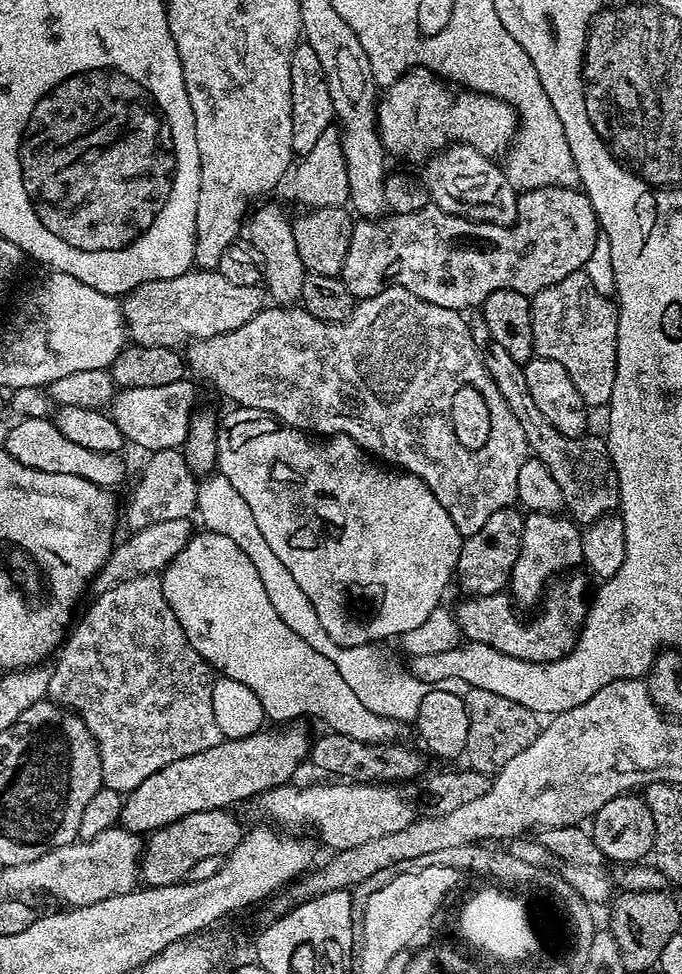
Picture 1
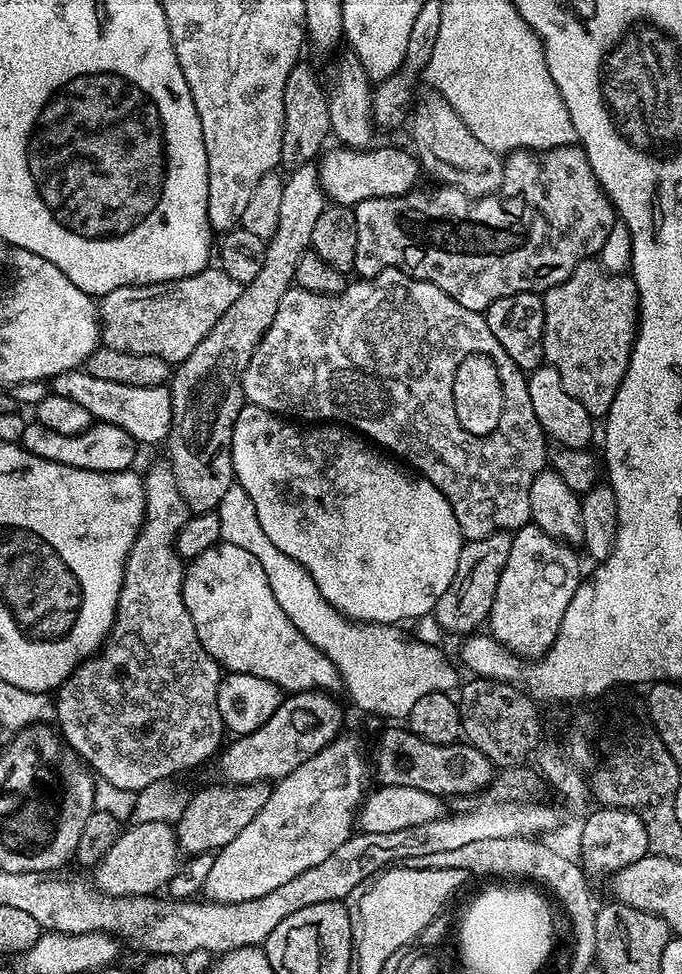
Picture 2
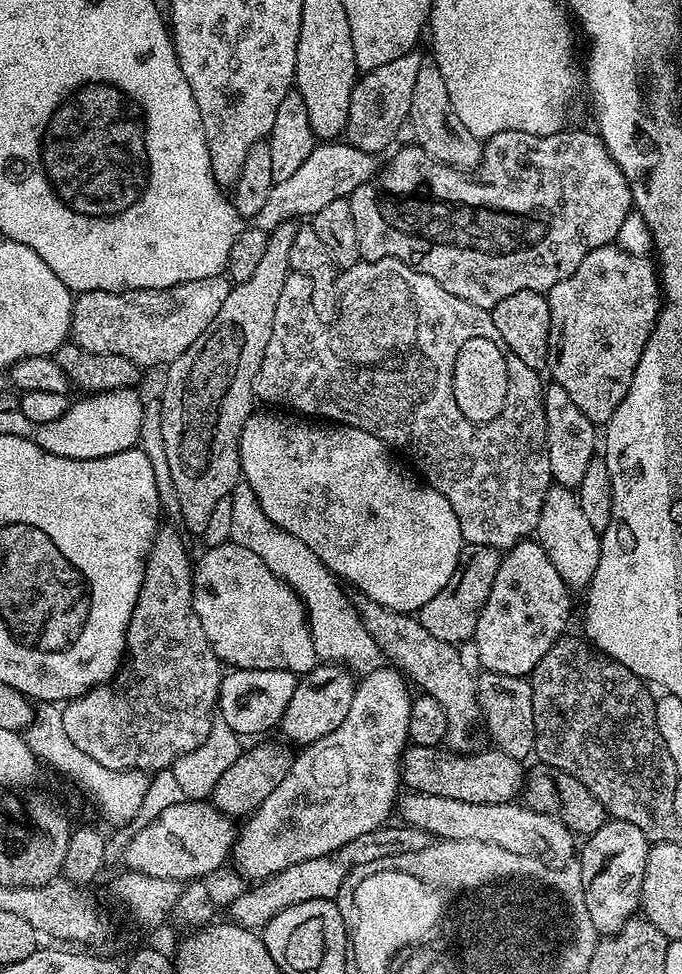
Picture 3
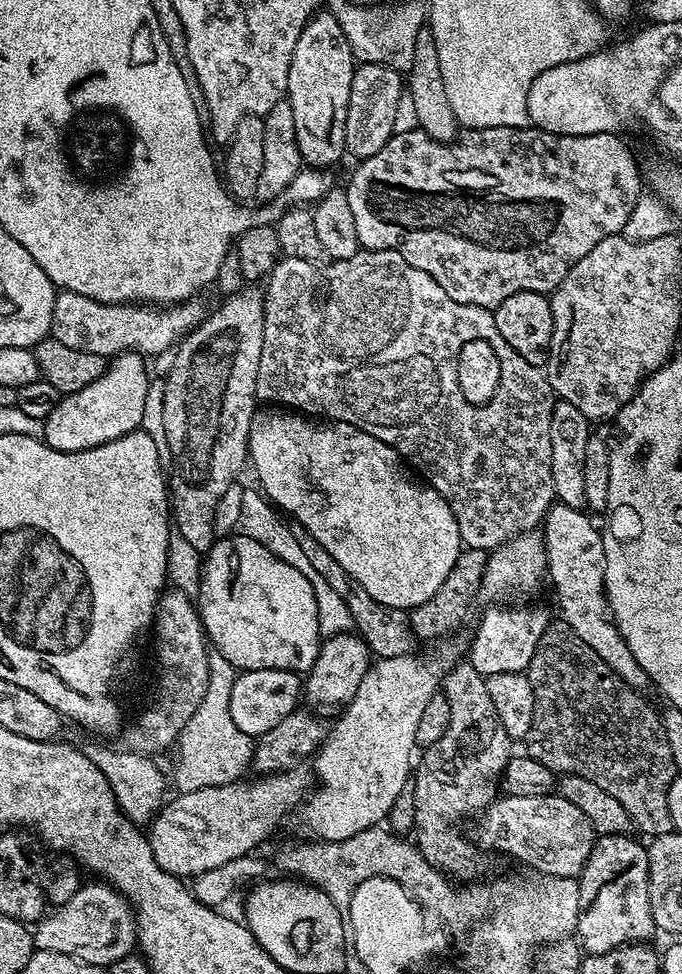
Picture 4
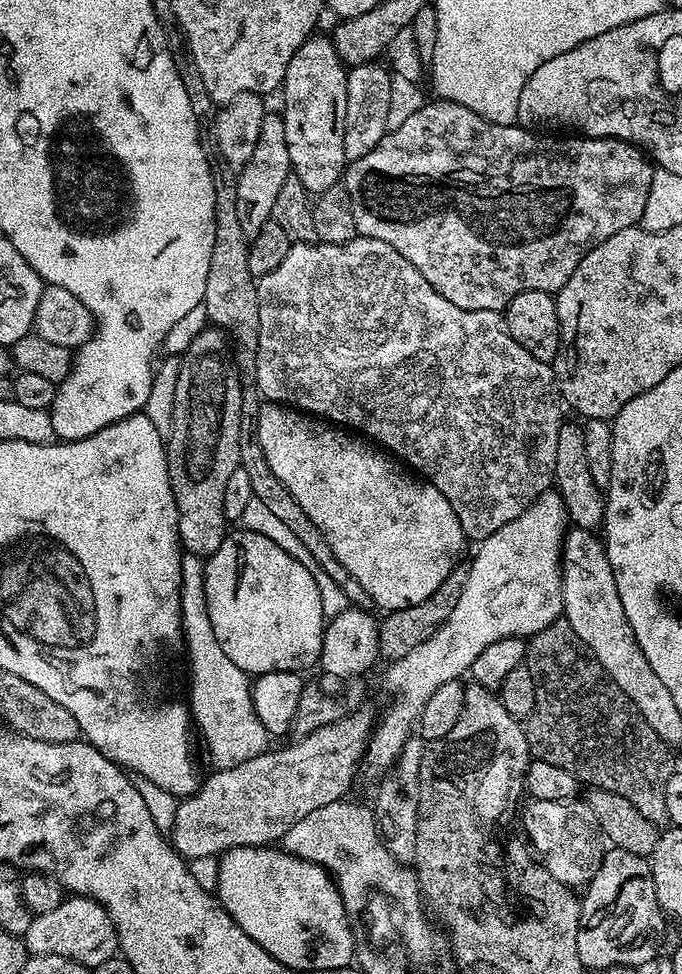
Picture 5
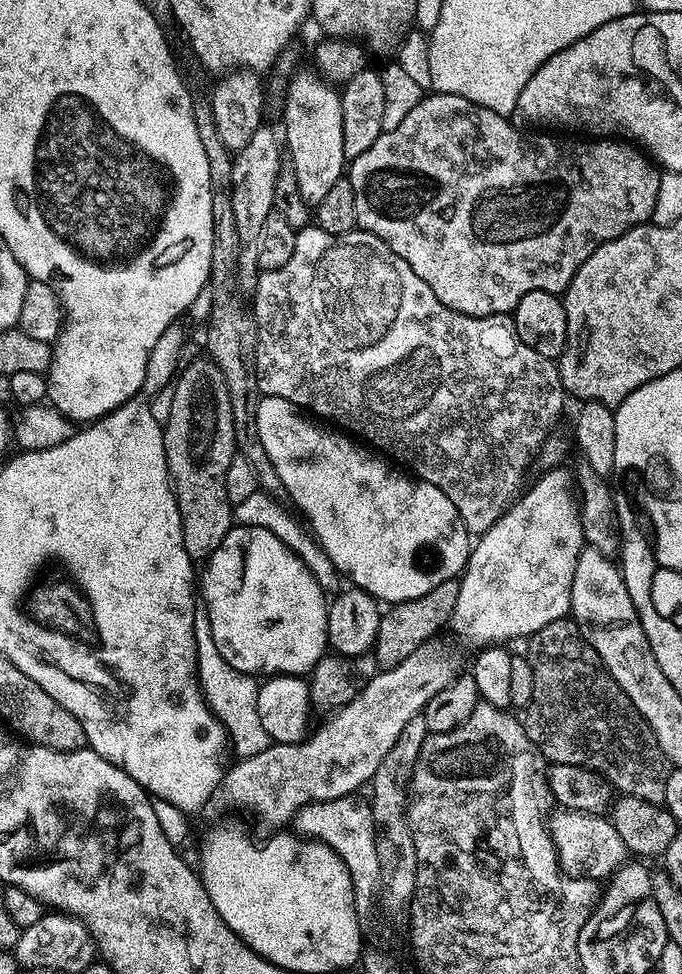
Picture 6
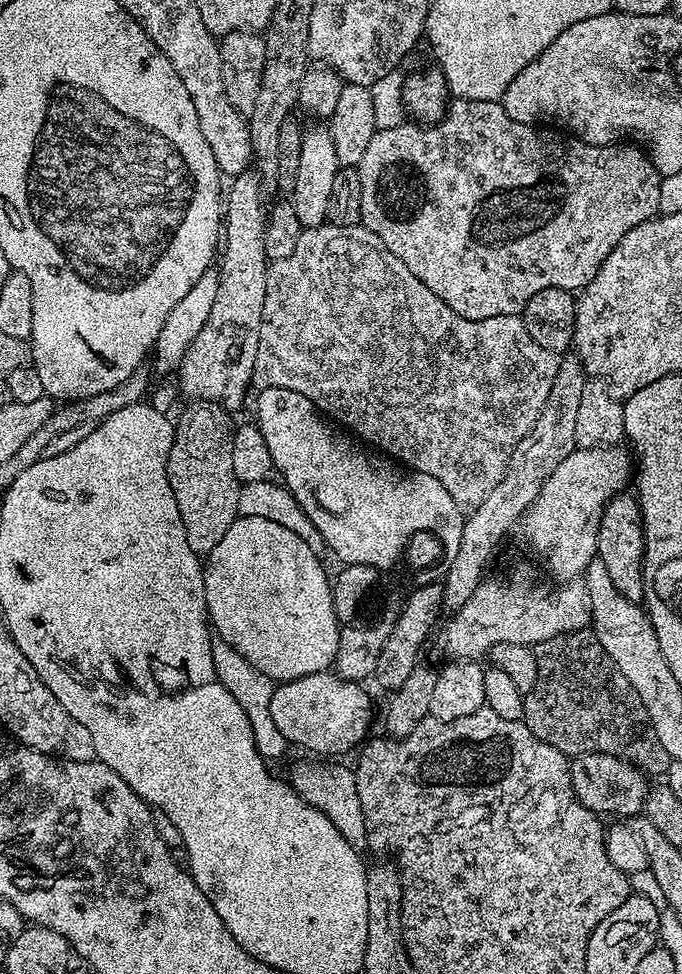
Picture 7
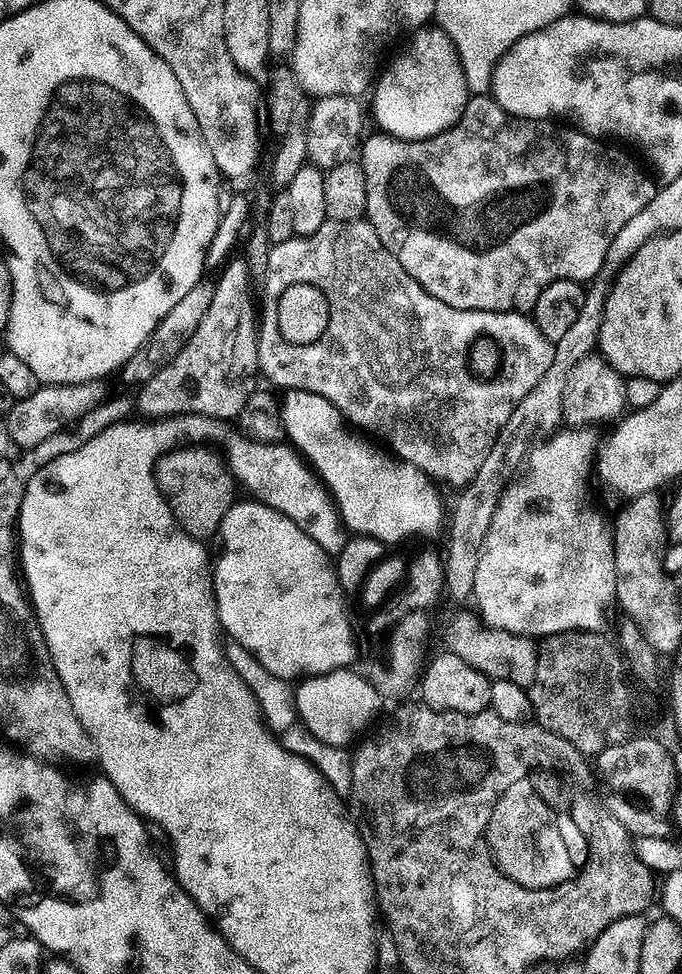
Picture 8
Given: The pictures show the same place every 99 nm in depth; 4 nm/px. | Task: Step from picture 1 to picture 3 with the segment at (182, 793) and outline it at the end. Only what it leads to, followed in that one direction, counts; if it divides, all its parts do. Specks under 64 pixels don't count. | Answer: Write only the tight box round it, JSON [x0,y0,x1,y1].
[278,663,357,746]

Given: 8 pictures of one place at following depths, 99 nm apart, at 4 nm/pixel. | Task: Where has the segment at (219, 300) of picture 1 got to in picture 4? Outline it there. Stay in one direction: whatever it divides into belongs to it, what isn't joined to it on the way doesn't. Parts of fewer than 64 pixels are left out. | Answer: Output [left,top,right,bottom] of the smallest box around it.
[50,290,206,358]

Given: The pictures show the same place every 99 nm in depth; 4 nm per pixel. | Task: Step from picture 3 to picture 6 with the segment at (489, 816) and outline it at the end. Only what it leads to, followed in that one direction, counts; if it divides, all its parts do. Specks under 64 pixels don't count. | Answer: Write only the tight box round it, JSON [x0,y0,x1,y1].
[550,810,629,882]

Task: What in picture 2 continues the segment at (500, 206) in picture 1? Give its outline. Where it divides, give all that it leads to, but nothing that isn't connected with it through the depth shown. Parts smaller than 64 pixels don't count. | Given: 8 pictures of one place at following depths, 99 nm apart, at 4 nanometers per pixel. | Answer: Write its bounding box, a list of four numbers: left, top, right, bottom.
[410,90,504,198]

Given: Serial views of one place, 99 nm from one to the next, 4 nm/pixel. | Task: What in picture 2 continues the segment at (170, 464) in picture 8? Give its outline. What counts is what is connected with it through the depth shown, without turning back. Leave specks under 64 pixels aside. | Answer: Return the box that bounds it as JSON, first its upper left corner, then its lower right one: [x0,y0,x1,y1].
[166,163,326,513]

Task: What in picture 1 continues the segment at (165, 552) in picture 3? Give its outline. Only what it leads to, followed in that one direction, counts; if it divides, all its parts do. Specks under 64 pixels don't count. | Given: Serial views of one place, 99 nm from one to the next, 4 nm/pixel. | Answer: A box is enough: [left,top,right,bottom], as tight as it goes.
[47,448,224,794]

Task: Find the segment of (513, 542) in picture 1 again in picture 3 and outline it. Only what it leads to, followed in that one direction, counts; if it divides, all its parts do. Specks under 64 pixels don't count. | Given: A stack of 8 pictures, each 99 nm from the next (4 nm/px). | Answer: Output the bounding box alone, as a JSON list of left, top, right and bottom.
[418,544,502,646]

